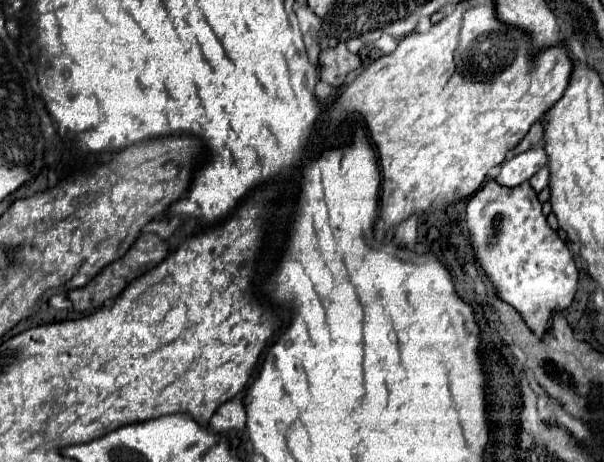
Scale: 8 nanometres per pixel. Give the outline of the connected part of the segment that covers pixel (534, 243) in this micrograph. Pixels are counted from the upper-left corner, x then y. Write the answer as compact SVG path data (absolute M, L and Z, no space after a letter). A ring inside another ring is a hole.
M487 181L471 195L465 223L477 261L493 281L497 295L521 313L533 333L543 335L551 327L551 313L571 305L577 291L577 267L567 243L547 225L529 181L517 187Z

